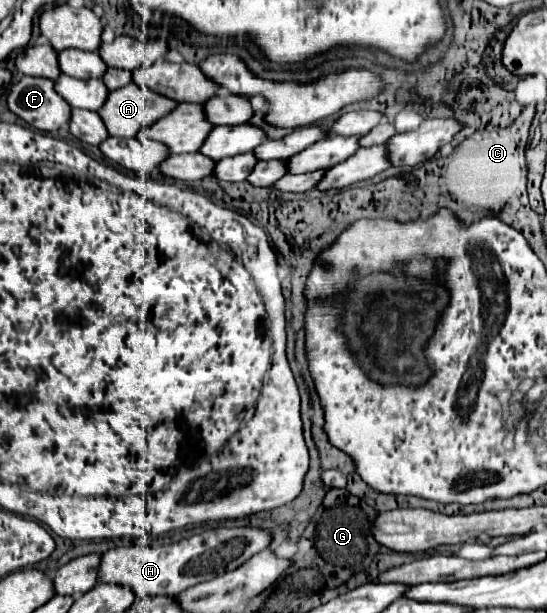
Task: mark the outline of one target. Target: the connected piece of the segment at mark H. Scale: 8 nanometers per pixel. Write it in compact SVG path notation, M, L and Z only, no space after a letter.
M218 526L194 534L174 544L160 546L120 546L108 550L100 562L100 582L124 584L134 590L136 596L156 596L156 594L180 594L198 582L208 582L222 572L236 570L248 558L272 544L272 534L264 528L254 526Z

